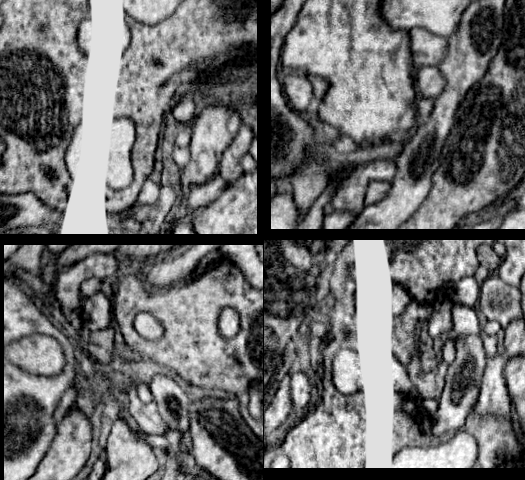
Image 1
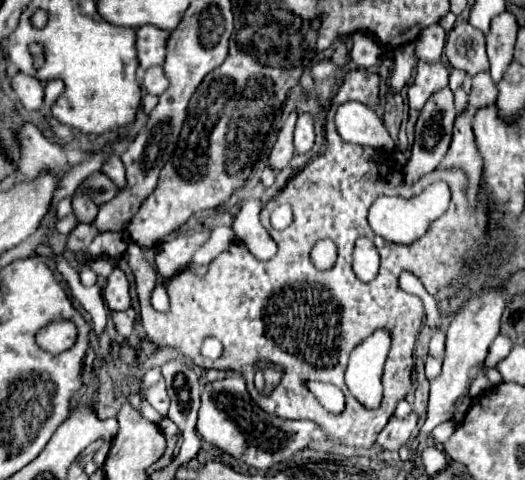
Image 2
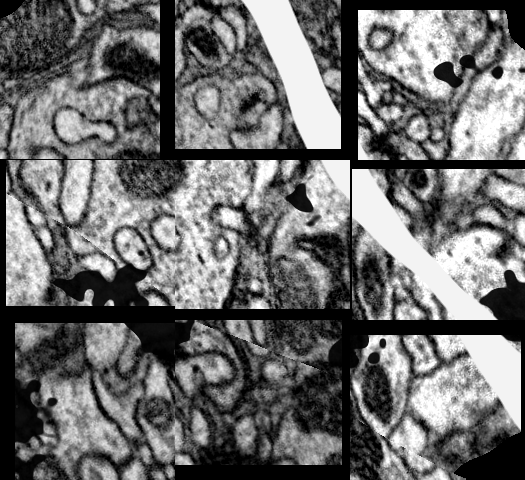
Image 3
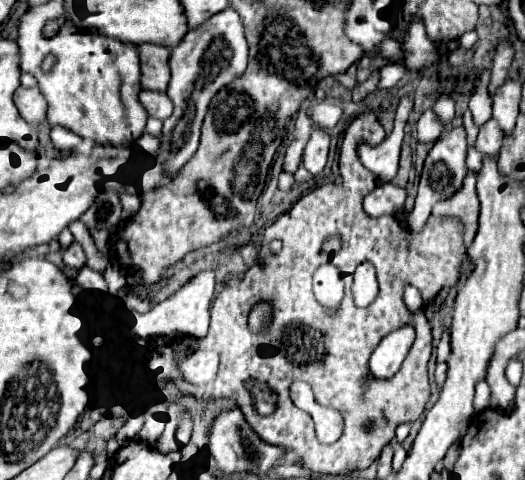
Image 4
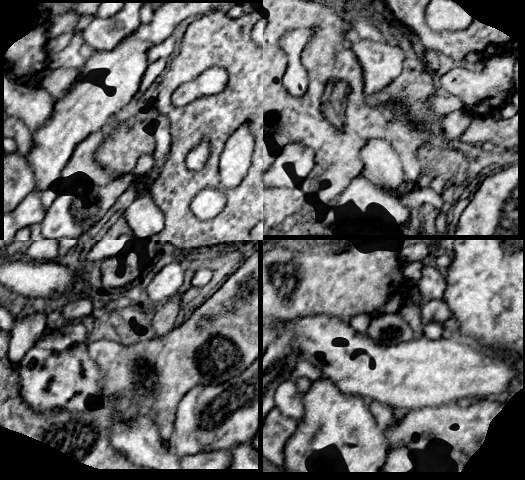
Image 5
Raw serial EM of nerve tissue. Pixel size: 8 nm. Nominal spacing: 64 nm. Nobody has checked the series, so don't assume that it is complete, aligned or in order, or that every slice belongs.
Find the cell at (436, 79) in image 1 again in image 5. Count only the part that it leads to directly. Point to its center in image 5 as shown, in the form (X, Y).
(288, 401)

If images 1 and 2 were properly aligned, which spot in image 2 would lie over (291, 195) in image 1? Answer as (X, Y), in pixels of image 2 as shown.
(28, 194)

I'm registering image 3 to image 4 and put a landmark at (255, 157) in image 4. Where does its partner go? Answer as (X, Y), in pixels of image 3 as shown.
(296, 297)

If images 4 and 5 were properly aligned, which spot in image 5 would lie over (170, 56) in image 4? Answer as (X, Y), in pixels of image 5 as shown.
(250, 435)

